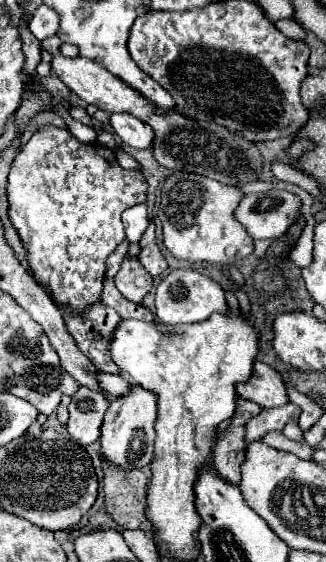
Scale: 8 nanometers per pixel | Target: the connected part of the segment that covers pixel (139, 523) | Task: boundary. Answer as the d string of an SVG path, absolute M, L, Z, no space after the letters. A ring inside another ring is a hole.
M104 458L102 468L104 468L106 512L124 530L140 528L152 534L152 526L144 516L148 474L138 468L134 468L132 472L122 472L122 468L112 468L112 464L108 464L108 460Z

